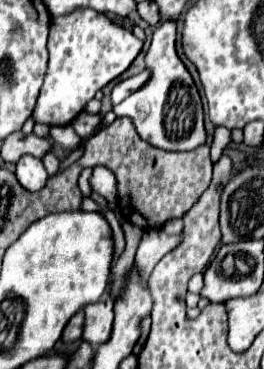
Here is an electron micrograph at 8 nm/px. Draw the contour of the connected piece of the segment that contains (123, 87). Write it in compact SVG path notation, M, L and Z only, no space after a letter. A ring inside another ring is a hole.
M148 70L140 72L138 76L132 76L132 78L126 78L126 80L120 80L111 92L111 101L113 105L120 104L124 98L128 98L128 94L132 94L132 90L140 88L144 82L148 80Z

